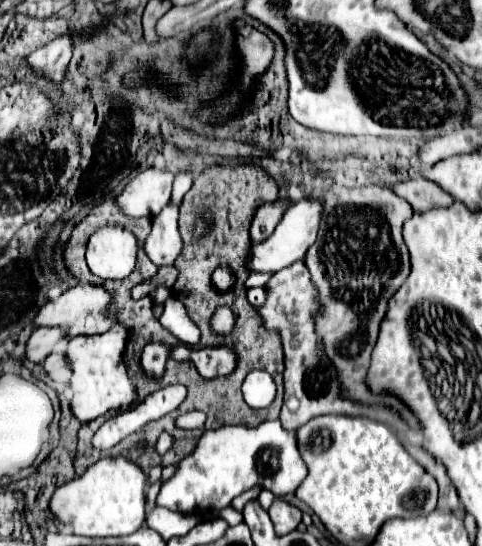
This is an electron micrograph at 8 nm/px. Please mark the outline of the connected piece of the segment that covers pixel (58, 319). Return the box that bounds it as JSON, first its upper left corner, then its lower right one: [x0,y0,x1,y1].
[33,284,113,338]

